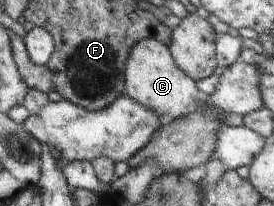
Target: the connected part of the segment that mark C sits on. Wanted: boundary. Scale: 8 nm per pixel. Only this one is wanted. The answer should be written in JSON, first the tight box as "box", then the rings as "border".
{"box":[125,38,207,120],"border":[[[146,38],[131,46],[125,67],[125,93],[141,106],[151,108],[160,119],[177,120],[206,98],[207,94],[200,91],[195,83],[179,70],[168,46],[162,42]]]}

